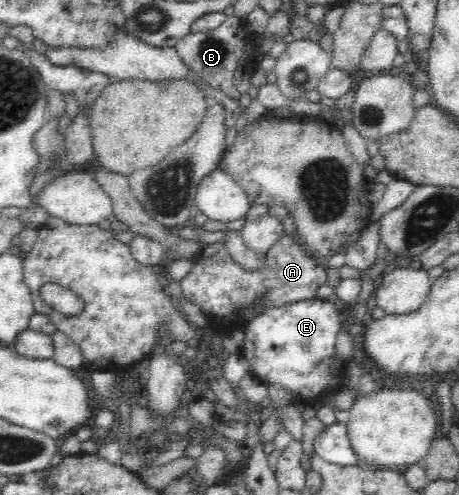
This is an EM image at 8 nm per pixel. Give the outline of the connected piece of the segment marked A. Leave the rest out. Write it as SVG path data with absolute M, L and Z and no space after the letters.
M283 233L275 246L266 254L266 265L260 271L247 271L241 268L223 243L214 242L202 246L195 256L193 268L179 282L183 295L187 296L193 304L199 305L207 316L206 328L221 334L245 327L254 315L241 317L241 312L257 296L263 294L266 296L259 312L279 304L307 300L315 297L317 288L326 283L326 274L325 266L313 256L307 256L295 236L291 237Z

